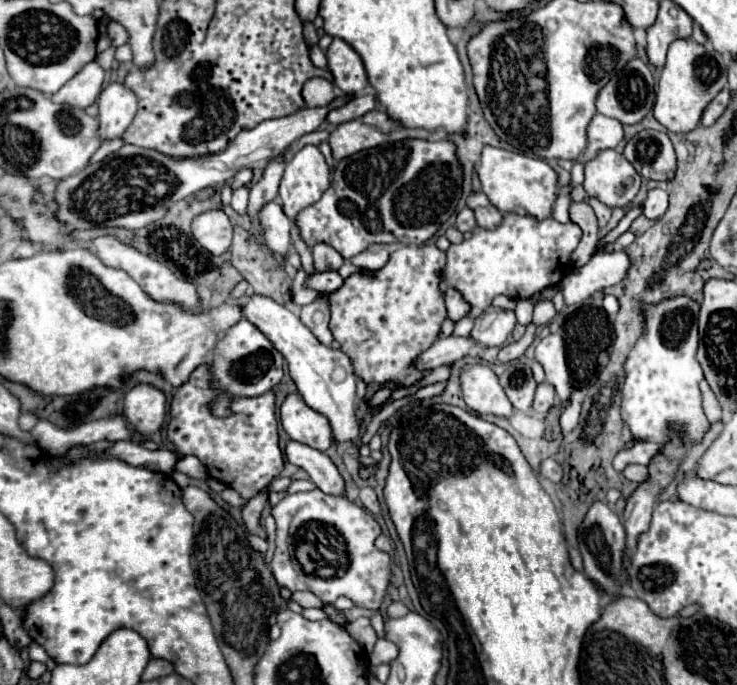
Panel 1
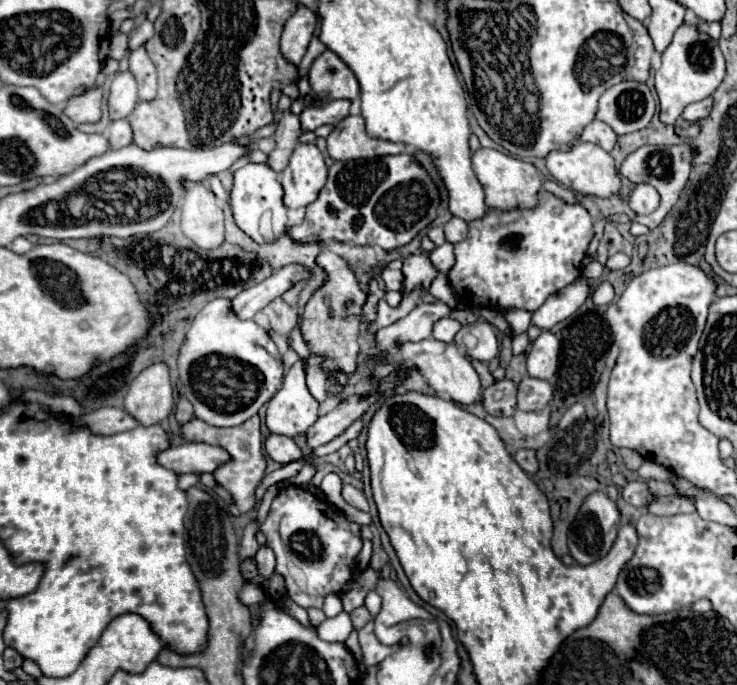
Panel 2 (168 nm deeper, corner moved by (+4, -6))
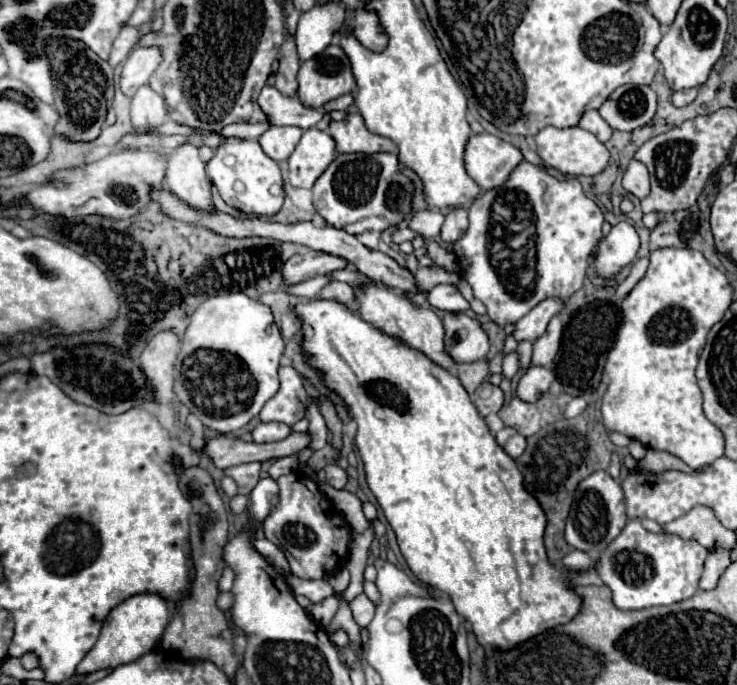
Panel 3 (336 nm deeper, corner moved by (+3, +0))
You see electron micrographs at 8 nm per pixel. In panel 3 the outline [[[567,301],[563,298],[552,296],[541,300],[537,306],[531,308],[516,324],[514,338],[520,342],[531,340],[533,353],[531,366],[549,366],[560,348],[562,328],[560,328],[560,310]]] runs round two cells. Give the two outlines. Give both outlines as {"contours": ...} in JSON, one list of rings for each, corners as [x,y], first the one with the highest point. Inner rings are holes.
{"contours":[[[[552,296],[541,300],[537,306],[531,308],[528,314],[525,314],[516,324],[514,338],[520,342],[522,340],[535,340],[540,338],[552,318],[560,316],[560,310],[564,308],[567,301],[563,298]]],[[[560,316],[550,320],[547,330],[533,343],[533,353],[531,366],[549,366],[560,348],[560,338],[562,338],[562,328],[560,328]]]]}

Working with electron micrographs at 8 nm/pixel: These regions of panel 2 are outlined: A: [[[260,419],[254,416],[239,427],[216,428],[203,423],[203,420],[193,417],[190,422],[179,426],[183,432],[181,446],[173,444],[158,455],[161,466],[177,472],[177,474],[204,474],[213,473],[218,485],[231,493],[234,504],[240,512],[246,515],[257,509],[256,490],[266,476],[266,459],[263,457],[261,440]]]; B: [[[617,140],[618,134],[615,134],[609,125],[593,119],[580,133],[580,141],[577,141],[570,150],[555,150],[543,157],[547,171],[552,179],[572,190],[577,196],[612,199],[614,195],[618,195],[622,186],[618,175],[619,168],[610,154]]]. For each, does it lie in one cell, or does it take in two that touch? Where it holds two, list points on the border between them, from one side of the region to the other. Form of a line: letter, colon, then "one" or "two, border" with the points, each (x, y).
A: two, border (182, 441), (202, 441), (220, 445), (231, 456), (230, 459), (219, 465), (212, 472)
B: two, border (580, 141), (597, 143), (609, 153)

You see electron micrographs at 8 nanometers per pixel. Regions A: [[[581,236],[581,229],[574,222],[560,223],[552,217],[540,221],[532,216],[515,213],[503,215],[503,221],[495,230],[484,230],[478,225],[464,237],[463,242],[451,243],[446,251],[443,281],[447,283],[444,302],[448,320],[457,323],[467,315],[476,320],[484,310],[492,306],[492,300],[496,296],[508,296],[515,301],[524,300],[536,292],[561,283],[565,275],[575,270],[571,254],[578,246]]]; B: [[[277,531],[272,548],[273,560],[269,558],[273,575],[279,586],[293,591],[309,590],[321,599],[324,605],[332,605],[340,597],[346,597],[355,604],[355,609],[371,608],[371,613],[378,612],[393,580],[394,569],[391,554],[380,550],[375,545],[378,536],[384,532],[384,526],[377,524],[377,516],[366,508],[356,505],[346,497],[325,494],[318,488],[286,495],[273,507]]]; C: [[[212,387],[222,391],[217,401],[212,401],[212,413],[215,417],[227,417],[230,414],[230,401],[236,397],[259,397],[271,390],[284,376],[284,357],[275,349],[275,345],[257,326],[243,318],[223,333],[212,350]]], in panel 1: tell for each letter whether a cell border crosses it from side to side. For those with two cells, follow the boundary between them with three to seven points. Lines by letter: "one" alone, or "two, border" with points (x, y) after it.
A: two, border (447, 287), (452, 286), (460, 293), (469, 306), (468, 314)
B: one
C: one

